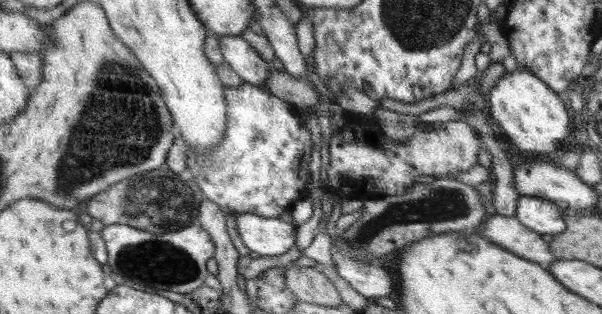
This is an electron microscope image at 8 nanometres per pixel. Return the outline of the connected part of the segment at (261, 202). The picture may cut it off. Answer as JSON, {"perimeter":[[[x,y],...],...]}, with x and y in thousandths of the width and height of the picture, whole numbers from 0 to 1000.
{"perimeter":[[[404,264],[394,277],[375,277],[370,293],[377,328],[377,414],[372,446],[344,490],[321,484],[311,471],[311,538],[331,589],[341,634],[357,643],[379,678],[420,675],[437,691],[463,691],[488,650],[515,621],[513,516],[520,490],[520,446],[505,389],[487,363],[480,328],[453,306],[440,280]]]}

